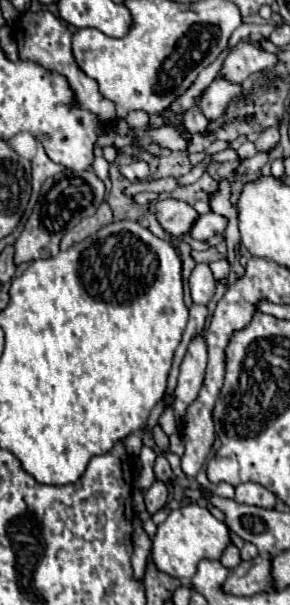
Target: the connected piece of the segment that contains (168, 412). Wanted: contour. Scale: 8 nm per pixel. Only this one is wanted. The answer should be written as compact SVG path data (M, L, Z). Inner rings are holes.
M173 404L171 405L171 407L165 408L165 410L158 419L158 423L159 425L161 425L161 428L167 436L170 436L171 434L175 433L177 427L173 413Z

